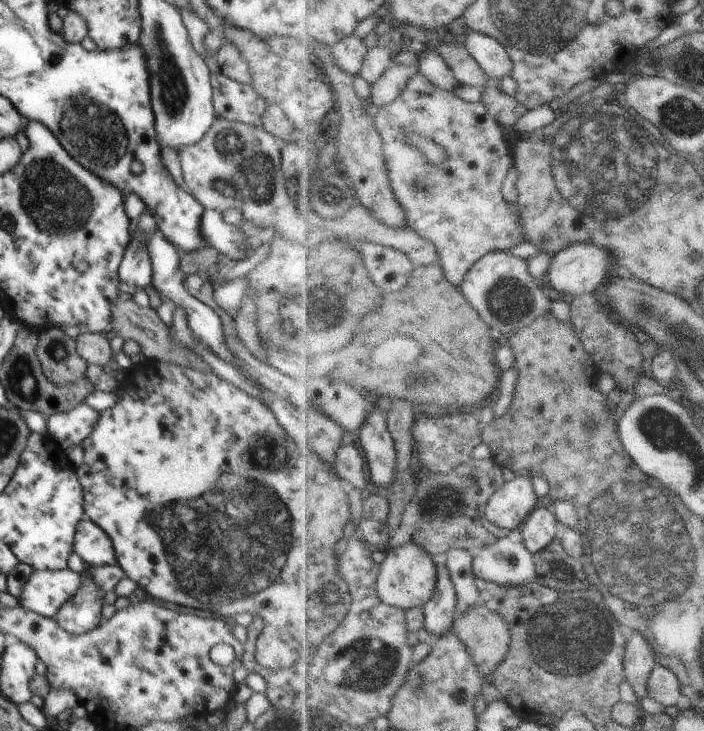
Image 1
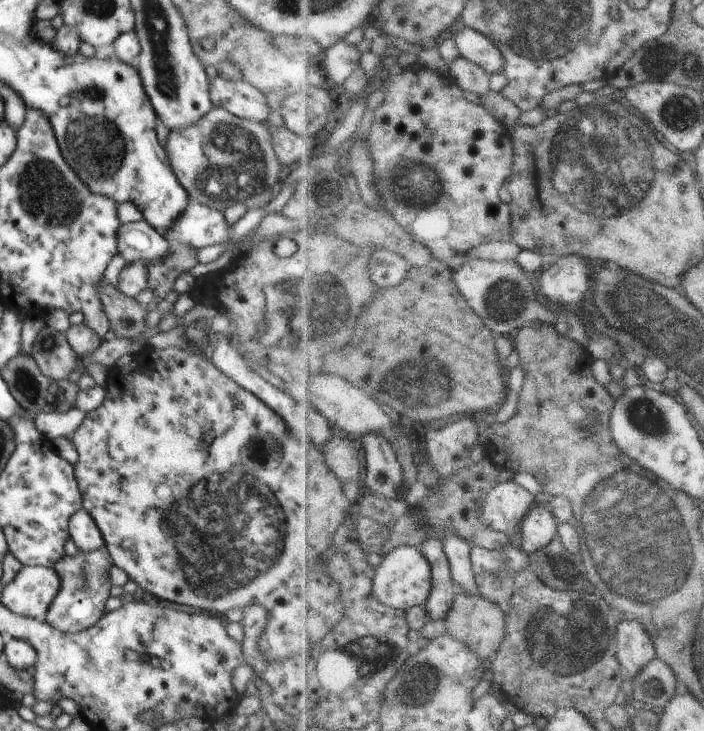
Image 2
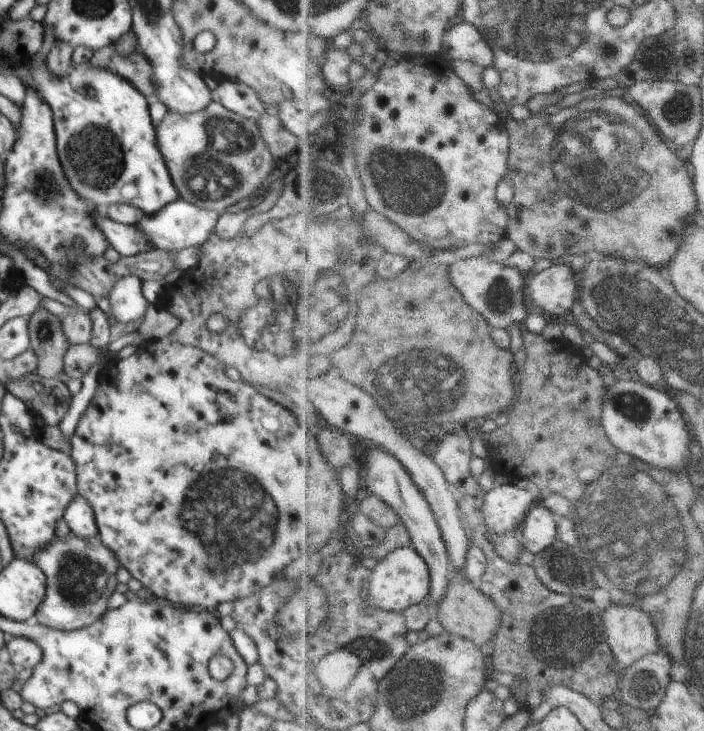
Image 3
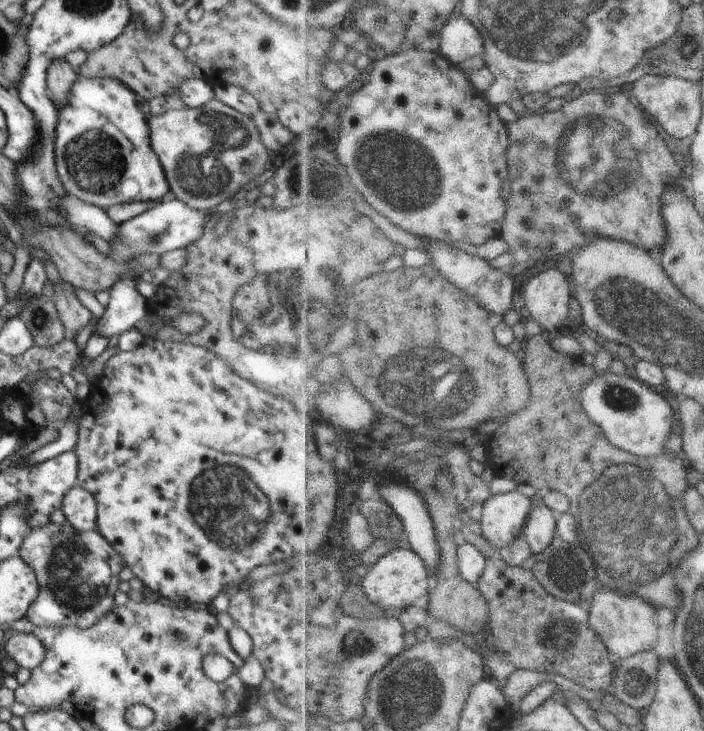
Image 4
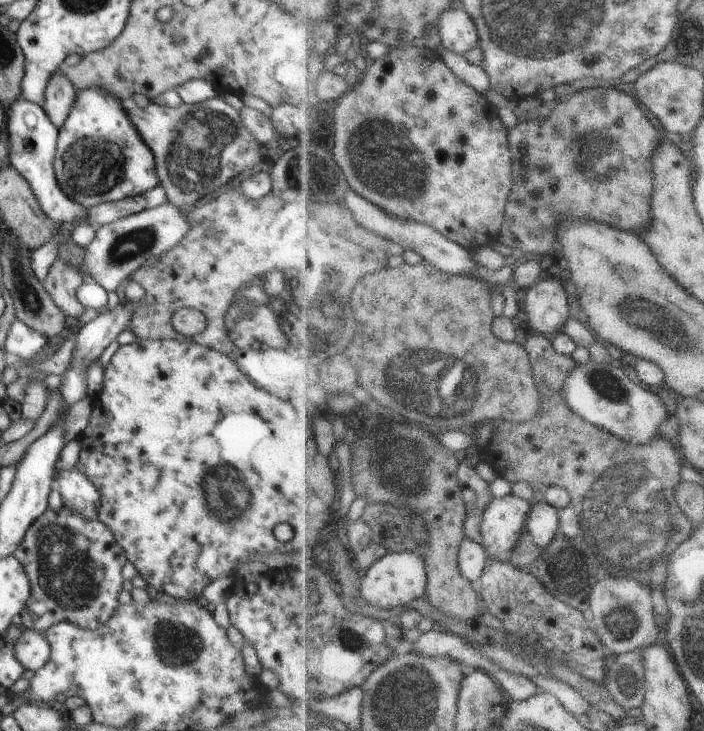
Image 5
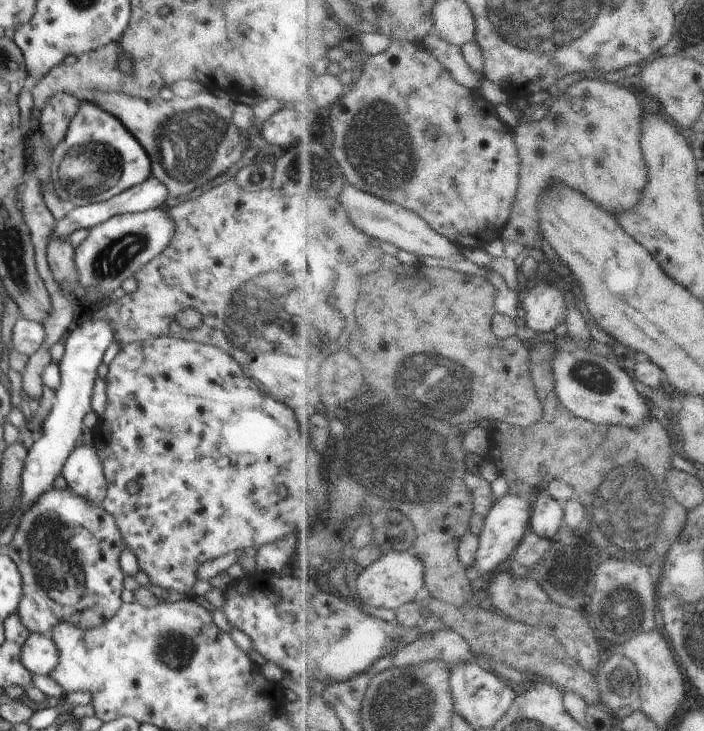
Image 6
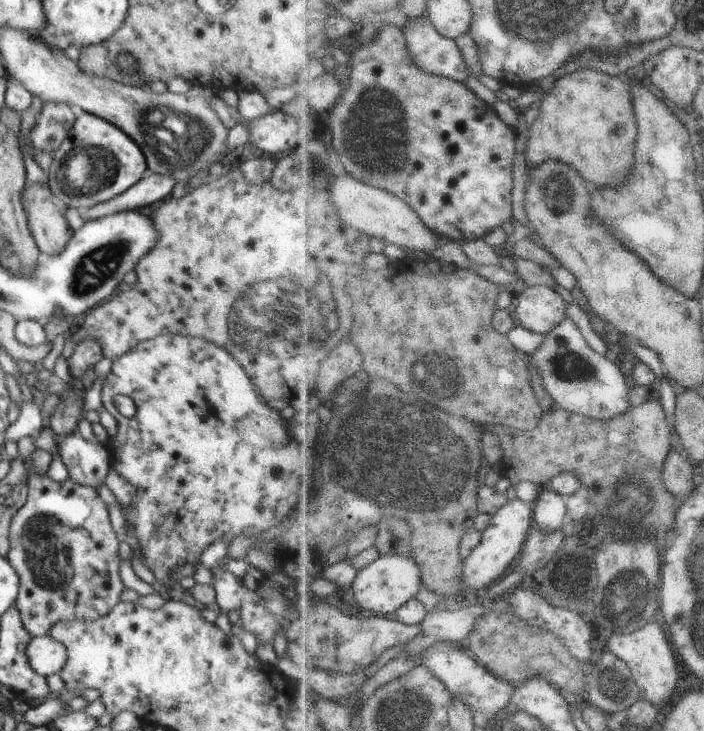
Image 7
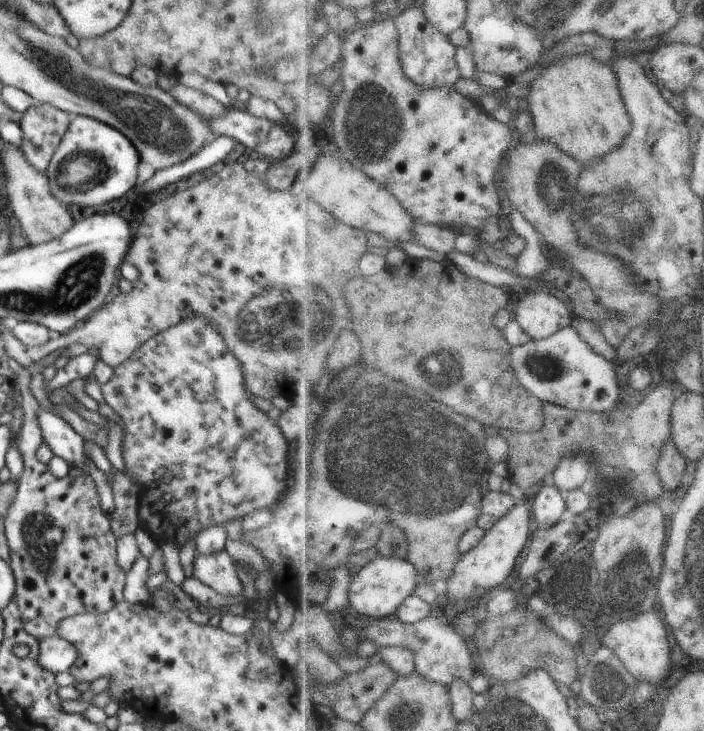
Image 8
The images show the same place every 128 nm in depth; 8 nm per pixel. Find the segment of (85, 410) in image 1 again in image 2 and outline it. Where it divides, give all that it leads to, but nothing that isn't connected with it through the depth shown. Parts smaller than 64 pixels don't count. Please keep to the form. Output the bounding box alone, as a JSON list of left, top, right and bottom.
[33,407,86,441]

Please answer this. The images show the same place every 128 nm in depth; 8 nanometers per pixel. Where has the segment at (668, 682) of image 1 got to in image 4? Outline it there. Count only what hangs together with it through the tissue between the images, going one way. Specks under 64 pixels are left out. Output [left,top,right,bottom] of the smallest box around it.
[612,651,661,711]

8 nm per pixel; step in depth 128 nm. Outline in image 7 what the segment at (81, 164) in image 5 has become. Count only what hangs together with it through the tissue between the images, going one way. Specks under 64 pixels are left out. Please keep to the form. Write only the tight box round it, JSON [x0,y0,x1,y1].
[47,111,149,211]

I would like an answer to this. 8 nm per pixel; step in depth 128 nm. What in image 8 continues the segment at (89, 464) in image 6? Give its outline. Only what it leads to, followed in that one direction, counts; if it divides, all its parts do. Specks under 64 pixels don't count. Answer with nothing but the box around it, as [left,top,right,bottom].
[37,407,90,472]

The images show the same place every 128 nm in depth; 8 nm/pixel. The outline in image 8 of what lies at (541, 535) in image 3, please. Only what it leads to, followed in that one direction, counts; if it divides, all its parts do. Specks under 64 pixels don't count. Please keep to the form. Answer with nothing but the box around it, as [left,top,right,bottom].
[530,484,567,528]

